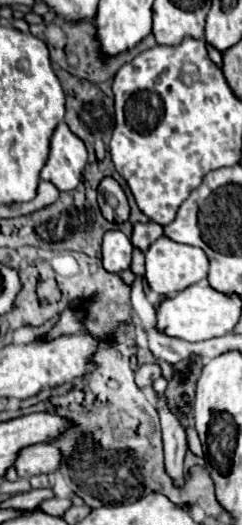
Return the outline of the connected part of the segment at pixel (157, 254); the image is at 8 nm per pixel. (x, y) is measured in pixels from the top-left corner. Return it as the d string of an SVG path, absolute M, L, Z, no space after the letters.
M165 235L159 237L155 243L151 243L149 251L145 253L145 279L151 291L159 295L175 295L177 291L193 283L199 283L201 279L207 277L207 271L209 271L209 259L203 249L175 243Z

